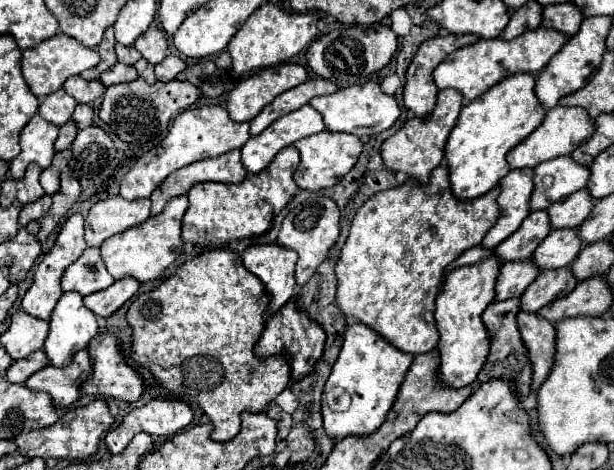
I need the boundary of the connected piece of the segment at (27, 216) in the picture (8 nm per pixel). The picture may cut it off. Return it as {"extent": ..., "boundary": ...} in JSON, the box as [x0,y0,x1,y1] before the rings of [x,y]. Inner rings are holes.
{"extent":[19,195,51,227],"boundary":[[[49,195],[41,197],[39,201],[33,201],[31,205],[25,205],[25,207],[21,209],[21,215],[19,215],[21,227],[25,227],[25,225],[31,223],[31,221],[39,221],[39,219],[49,211],[49,207],[51,207],[51,197],[49,197]]]}

